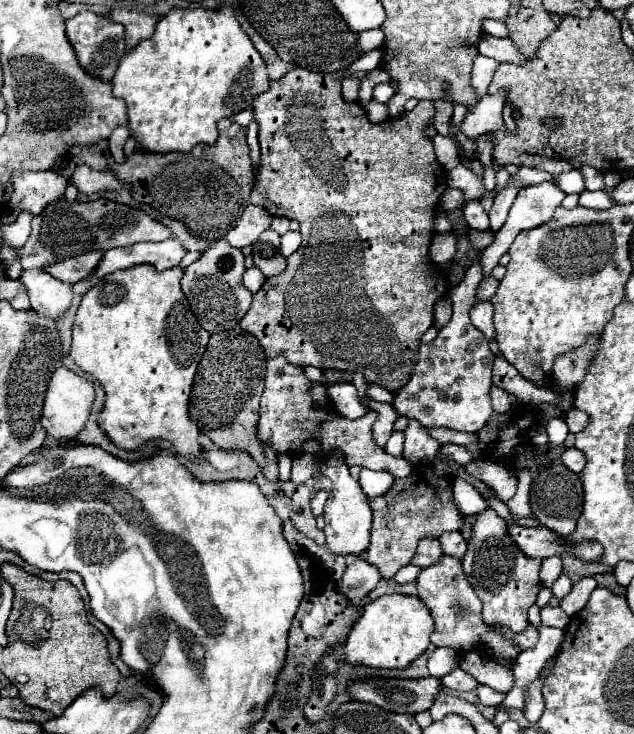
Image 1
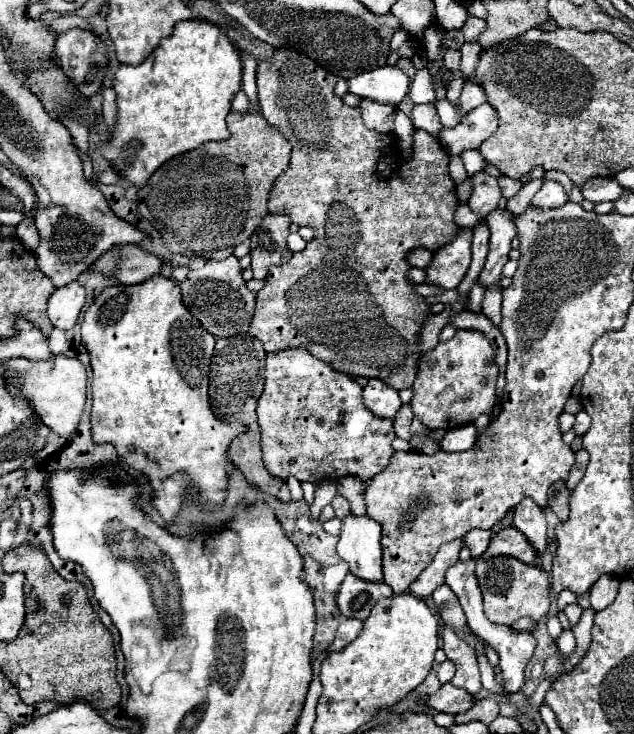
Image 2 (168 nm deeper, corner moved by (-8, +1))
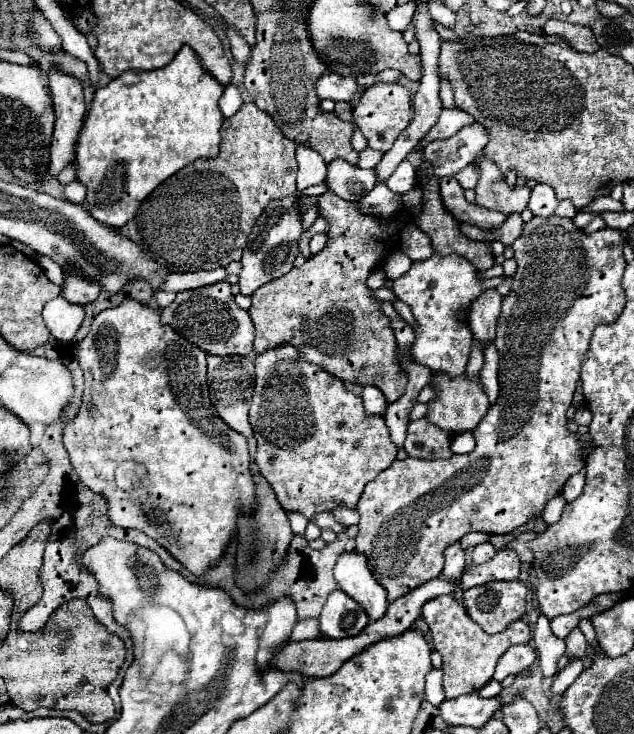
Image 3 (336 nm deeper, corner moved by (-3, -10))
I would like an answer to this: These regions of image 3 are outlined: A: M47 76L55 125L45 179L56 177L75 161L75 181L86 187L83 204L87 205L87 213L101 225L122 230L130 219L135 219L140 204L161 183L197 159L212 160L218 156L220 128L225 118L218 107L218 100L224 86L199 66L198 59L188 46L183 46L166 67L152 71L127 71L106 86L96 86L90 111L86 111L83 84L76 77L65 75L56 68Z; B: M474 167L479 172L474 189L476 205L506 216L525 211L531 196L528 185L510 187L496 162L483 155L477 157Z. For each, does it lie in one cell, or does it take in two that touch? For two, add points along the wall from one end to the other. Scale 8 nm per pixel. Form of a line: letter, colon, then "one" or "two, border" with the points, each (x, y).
A: two, border (87, 111), (74, 146), (75, 160)
B: one

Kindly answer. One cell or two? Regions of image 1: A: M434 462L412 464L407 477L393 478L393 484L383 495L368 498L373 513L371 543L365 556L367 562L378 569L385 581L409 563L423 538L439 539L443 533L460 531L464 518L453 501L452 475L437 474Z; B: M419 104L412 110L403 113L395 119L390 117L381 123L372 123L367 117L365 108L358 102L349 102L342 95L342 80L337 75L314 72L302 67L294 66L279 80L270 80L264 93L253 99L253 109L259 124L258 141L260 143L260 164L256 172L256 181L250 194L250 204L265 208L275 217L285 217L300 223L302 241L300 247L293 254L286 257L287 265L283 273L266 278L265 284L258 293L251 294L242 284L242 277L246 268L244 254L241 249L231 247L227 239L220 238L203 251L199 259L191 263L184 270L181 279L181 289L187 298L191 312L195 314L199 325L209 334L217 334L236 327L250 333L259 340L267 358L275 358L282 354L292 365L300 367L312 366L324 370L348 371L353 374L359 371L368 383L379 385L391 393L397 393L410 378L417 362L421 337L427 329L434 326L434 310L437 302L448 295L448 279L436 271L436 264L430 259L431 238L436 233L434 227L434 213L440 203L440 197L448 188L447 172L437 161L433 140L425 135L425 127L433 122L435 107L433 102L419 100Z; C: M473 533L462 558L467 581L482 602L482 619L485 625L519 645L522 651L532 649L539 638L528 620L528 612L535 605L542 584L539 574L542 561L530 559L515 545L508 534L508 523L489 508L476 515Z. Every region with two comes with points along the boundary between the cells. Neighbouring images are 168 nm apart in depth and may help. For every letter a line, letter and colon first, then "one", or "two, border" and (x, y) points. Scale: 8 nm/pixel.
A: one
B: two, border (252, 294), (248, 309), (244, 313), (239, 326)
C: two, border (529, 623), (518, 633), (500, 626), (495, 629)

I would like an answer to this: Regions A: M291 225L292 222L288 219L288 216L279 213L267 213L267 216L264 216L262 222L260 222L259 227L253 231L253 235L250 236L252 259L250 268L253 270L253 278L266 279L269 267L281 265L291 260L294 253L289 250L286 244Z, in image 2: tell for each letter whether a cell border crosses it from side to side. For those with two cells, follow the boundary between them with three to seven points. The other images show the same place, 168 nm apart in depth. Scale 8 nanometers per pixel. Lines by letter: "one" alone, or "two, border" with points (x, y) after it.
A: one

